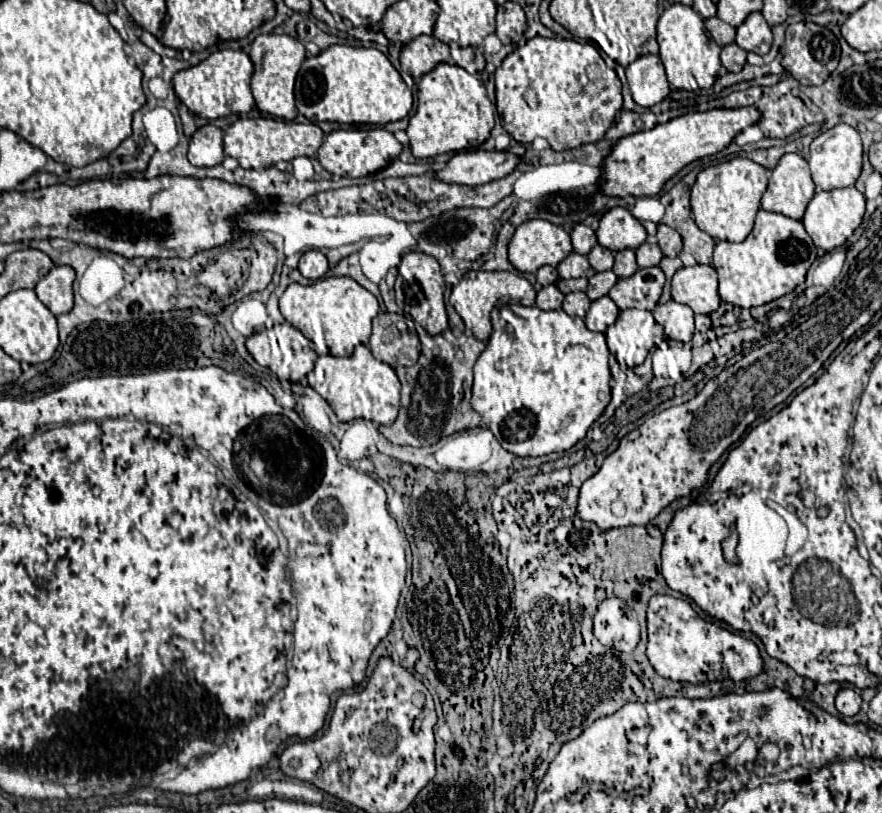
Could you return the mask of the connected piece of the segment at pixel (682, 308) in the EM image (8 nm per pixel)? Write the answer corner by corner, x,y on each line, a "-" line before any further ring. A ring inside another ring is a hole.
669,300
665,304
657,304
653,310
655,322
663,326
667,339
687,343
691,340
695,326
693,326
693,310
685,304

